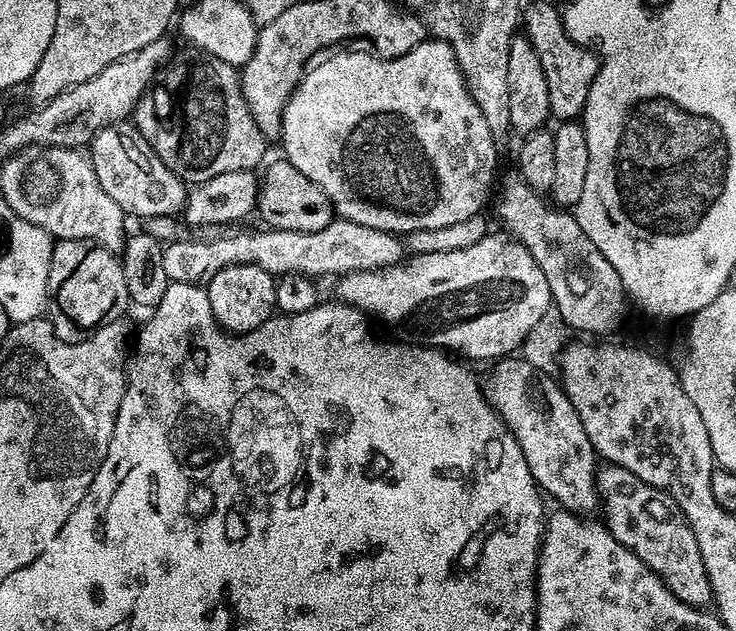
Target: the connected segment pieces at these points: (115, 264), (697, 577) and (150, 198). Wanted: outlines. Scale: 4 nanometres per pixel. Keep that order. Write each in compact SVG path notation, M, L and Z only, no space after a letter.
M101 246L91 247L92 250L85 254L80 261L77 262L72 273L65 278L60 284L60 289L55 289L54 300L60 303L60 308L77 324L80 328L95 329L97 326L105 323L109 318L116 318L119 312L124 312L130 308L128 299L128 291L126 290L126 274L124 273L124 265L118 259L117 253L111 252Z
M621 466L601 467L596 473L596 487L602 502L608 506L608 512L624 527L622 539L633 552L638 553L647 562L652 571L657 572L664 584L682 602L693 604L695 608L703 609L714 600L710 578L706 566L702 562L702 550L698 550L698 542L694 538L694 530L684 520L679 506L662 491L661 488L642 482L629 470Z
M113 122L99 128L90 141L90 161L102 190L120 206L125 213L151 218L172 216L185 205L189 189L180 175L160 157L157 149L152 149L148 136L136 129L132 122Z

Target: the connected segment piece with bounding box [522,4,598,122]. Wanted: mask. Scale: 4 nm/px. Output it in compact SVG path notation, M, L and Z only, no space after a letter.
M532 4L522 12L522 28L528 41L534 46L538 54L538 62L542 62L542 70L546 74L546 82L550 90L550 113L557 116L557 121L572 122L581 115L584 102L588 97L588 90L592 79L596 76L598 60L591 51L581 45L573 44L564 30L561 13L556 12L552 4Z

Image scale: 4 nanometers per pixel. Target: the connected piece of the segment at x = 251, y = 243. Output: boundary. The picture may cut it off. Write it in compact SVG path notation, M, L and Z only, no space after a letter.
M333 218L325 228L317 232L291 232L289 228L275 226L269 229L269 232L255 232L254 229L248 228L245 232L228 232L225 236L216 236L208 241L177 238L164 248L162 266L169 281L203 285L214 274L218 274L218 270L231 264L257 264L273 274L308 270L310 266L329 268L330 271L336 272L335 274L343 274L356 272L359 268L384 268L388 264L399 264L406 252L405 241L399 235L378 228L368 228L345 218Z

